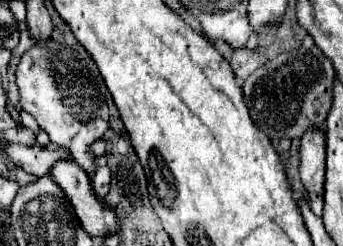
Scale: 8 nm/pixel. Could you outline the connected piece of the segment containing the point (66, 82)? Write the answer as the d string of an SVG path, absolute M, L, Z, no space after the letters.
M50 39L48 45L34 45L22 55L16 75L22 109L38 121L54 145L66 149L72 161L76 161L92 177L96 173L96 155L90 151L90 145L108 129L108 105L86 61L70 47Z

